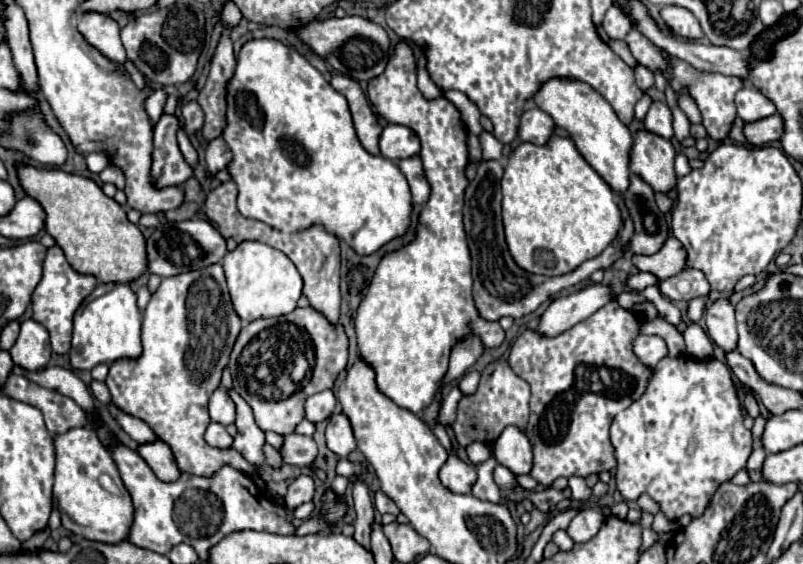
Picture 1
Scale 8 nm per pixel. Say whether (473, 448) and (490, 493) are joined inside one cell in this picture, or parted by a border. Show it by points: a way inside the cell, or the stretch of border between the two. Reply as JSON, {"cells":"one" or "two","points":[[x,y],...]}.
{"cells":"two","points":[[477,468],[478,465],[485,463],[486,461],[488,461],[488,459],[490,459],[490,457],[493,456]]}

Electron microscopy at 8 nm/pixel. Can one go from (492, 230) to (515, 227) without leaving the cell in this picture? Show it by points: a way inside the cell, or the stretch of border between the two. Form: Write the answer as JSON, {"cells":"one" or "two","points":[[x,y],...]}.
{"cells":"two","points":[[503,174],[501,180],[501,192],[503,195],[501,214],[505,229],[505,240],[510,255],[524,271],[543,275]]}

